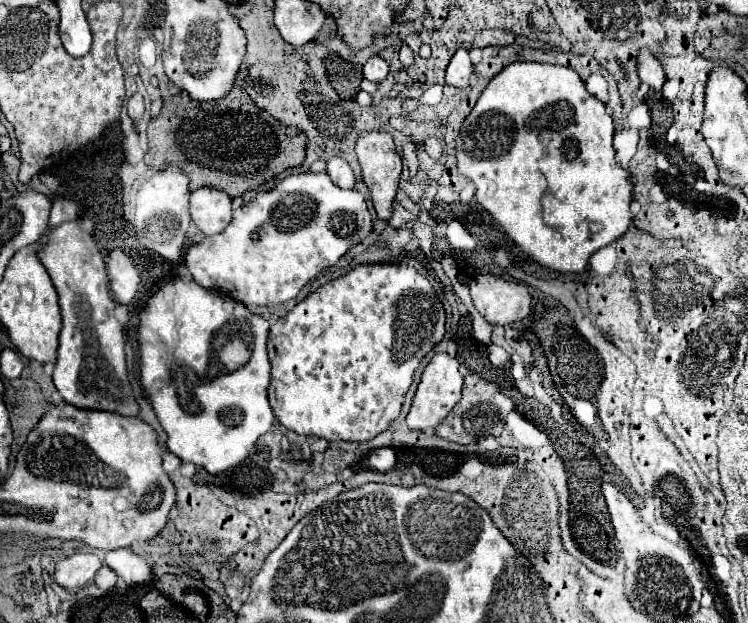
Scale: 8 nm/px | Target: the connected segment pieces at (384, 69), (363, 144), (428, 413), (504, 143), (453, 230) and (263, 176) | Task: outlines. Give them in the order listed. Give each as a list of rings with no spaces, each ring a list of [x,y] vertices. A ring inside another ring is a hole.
[[[371,57],[363,67],[363,75],[365,75],[365,79],[369,79],[373,83],[381,83],[389,75],[389,65],[381,57]]]
[[[377,131],[361,133],[355,143],[355,153],[357,153],[361,169],[363,169],[363,181],[367,183],[367,187],[371,191],[371,201],[377,211],[377,217],[385,221],[393,213],[393,199],[399,191],[399,175],[401,175],[401,157],[395,149],[393,137],[389,133],[377,133]]]
[[[435,353],[423,369],[421,383],[417,387],[411,411],[407,415],[407,425],[415,431],[433,431],[461,399],[461,385],[463,377],[459,373],[459,361],[455,357],[449,357],[447,353]]]
[[[517,61],[505,67],[499,75],[491,79],[491,83],[485,87],[481,93],[475,109],[471,115],[465,119],[465,125],[461,127],[459,139],[457,139],[457,167],[459,171],[469,177],[475,187],[475,199],[481,203],[493,219],[505,229],[505,233],[521,247],[523,253],[533,257],[539,265],[559,271],[559,273],[583,273],[587,267],[589,257],[599,251],[601,247],[617,241],[631,225],[633,213],[631,213],[631,201],[633,201],[633,183],[631,183],[631,173],[623,169],[615,161],[615,149],[613,149],[613,119],[605,111],[605,103],[601,103],[597,97],[593,97],[587,89],[585,83],[579,79],[579,75],[563,65],[541,65],[541,63],[525,63]]]
[[[451,221],[449,223],[449,229],[447,229],[447,239],[449,239],[449,243],[451,243],[451,247],[453,249],[475,249],[473,245],[473,239],[471,239],[471,235],[467,233],[467,229],[463,229],[457,221]]]
[[[181,91],[179,95],[175,95],[175,97],[169,97],[169,99],[165,99],[163,101],[163,109],[161,109],[161,113],[159,115],[155,115],[155,117],[151,117],[151,121],[149,123],[149,127],[147,130],[147,135],[149,135],[149,131],[159,131],[159,135],[161,135],[161,155],[163,155],[163,165],[175,165],[179,166],[179,169],[183,169],[187,175],[189,175],[189,179],[191,179],[191,183],[189,183],[189,187],[191,187],[191,191],[195,191],[195,189],[201,189],[201,187],[217,187],[217,189],[221,189],[221,191],[225,191],[225,193],[229,193],[231,197],[237,197],[237,195],[243,195],[247,189],[257,189],[257,187],[261,187],[263,183],[267,183],[267,181],[271,181],[271,179],[275,179],[281,171],[285,171],[285,169],[291,169],[291,167],[299,167],[301,163],[303,163],[303,159],[305,159],[305,135],[299,131],[299,129],[295,129],[295,127],[285,127],[285,125],[281,125],[275,117],[271,117],[267,111],[261,111],[259,107],[253,107],[255,103],[251,101],[251,99],[219,99],[219,101],[213,101],[213,103],[197,103],[197,101],[193,101],[193,99],[189,99],[189,95],[185,93],[185,91]]]

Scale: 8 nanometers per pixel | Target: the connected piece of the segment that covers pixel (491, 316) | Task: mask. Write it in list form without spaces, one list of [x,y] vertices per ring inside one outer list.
[[[479,275],[469,283],[475,309],[491,325],[509,325],[531,313],[527,285],[511,283],[495,275]]]

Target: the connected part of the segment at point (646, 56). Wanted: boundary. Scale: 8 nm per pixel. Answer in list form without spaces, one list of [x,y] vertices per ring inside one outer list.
[[[641,49],[637,53],[637,67],[639,67],[639,77],[643,83],[647,83],[651,89],[661,91],[665,83],[665,71],[657,57],[649,49]]]

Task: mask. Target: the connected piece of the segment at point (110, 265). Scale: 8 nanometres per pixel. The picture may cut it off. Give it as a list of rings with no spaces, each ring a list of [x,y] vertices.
[[[113,249],[107,257],[107,273],[113,299],[119,304],[129,304],[135,298],[141,281],[131,257],[122,249]]]

